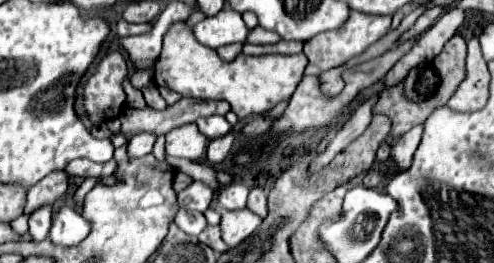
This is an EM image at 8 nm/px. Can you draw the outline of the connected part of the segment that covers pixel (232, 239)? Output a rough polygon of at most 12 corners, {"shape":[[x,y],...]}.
{"shape":[[219,209],[221,237],[237,247],[261,225],[249,209]]}

